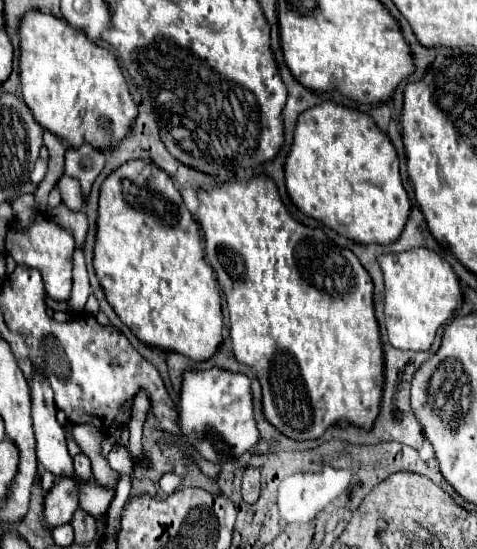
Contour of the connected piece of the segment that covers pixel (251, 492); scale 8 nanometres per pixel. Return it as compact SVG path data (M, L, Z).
M247 467L243 473L243 499L247 503L255 503L259 497L259 471L255 467Z

